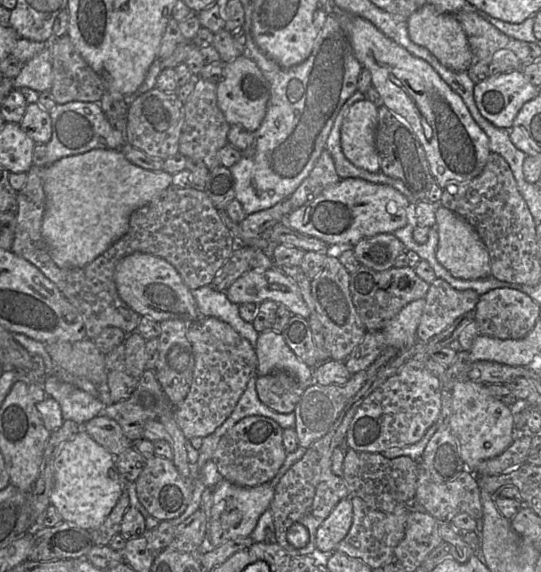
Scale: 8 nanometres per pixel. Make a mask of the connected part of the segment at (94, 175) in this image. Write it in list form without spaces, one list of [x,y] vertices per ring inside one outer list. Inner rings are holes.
[[[92,149],[43,166],[45,211],[41,235],[60,268],[80,268],[129,230],[131,214],[172,185],[172,175],[131,163],[120,149]]]

